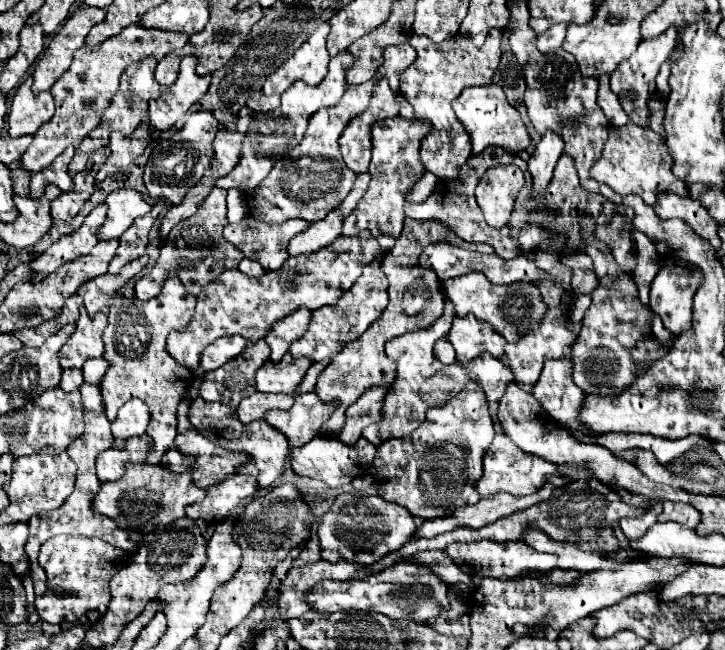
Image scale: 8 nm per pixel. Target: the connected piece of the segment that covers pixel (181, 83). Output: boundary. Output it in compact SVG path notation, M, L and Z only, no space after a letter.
M184 56L176 82L164 88L158 100L150 100L150 126L158 130L172 128L186 114L186 110L206 94L212 76L198 76L196 64L196 56Z

